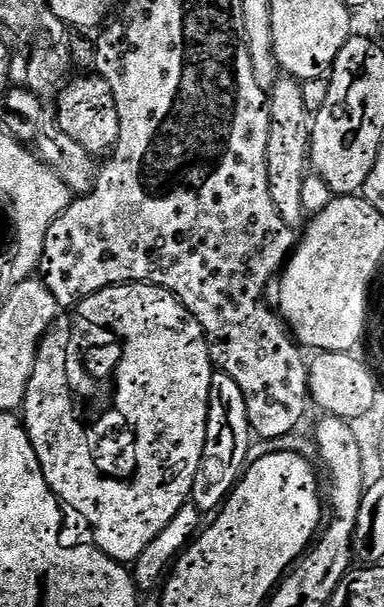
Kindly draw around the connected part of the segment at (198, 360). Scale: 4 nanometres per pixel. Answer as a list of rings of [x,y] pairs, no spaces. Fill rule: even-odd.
[[[116,283],[77,305],[88,319],[119,328],[121,335],[128,340],[129,354],[125,355],[126,362],[121,366],[120,375],[131,375],[131,379],[121,379],[121,411],[125,411],[125,415],[133,419],[133,427],[137,427],[137,435],[141,435],[141,439],[137,439],[137,467],[125,467],[125,471],[121,471],[121,479],[101,479],[101,475],[97,475],[97,467],[93,467],[93,459],[89,459],[89,439],[85,439],[85,431],[81,432],[82,427],[73,423],[73,415],[69,415],[69,395],[65,393],[63,377],[65,337],[59,331],[49,330],[37,350],[35,369],[31,373],[31,381],[25,394],[25,432],[29,434],[35,457],[39,457],[41,472],[53,494],[68,510],[70,507],[71,510],[78,511],[89,522],[89,527],[93,530],[92,542],[103,554],[110,555],[116,563],[132,565],[143,553],[143,549],[147,549],[147,545],[151,545],[151,541],[155,541],[155,537],[159,537],[159,533],[163,533],[163,529],[171,525],[175,513],[179,513],[179,509],[190,502],[207,441],[209,394],[215,368],[209,355],[209,343],[205,340],[204,329],[195,316],[178,301],[177,296],[167,289],[156,287],[153,283]],[[49,399],[53,403],[53,407],[49,407],[53,409],[53,413],[49,411],[47,415]]]

